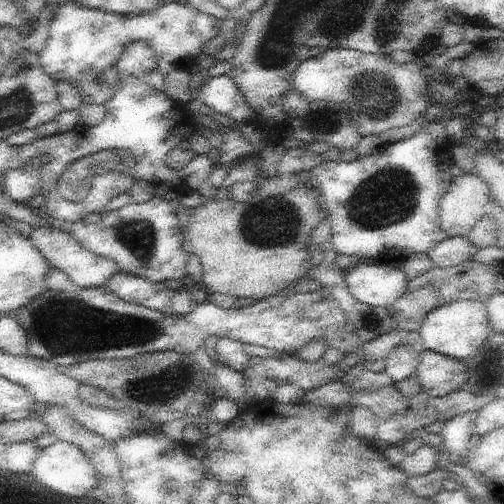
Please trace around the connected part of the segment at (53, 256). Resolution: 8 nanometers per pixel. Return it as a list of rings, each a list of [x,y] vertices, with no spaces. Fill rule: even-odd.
[[[49,225],[35,228],[29,237],[40,254],[43,254],[47,263],[70,277],[70,280],[79,288],[106,285],[116,273],[120,272],[119,266],[111,258],[84,248],[71,232],[62,231]]]

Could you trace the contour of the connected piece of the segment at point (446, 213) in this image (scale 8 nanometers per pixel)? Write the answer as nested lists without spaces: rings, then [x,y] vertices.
[[[462,173],[453,177],[452,184],[440,201],[439,219],[441,228],[449,237],[467,236],[472,227],[486,214],[485,206],[490,199],[487,184],[478,173]]]

